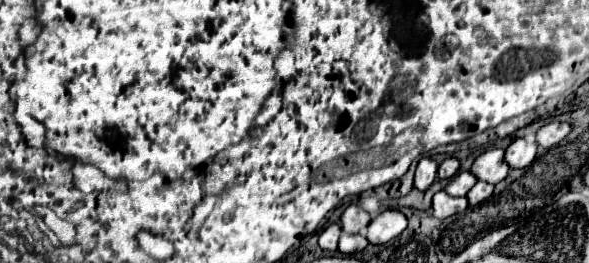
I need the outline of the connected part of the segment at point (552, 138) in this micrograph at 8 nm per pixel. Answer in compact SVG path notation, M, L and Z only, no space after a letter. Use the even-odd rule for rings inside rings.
M547 123L537 131L537 145L543 149L549 149L557 143L561 143L571 131L569 123Z

